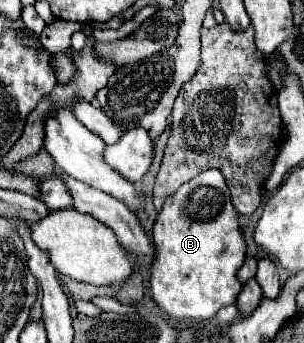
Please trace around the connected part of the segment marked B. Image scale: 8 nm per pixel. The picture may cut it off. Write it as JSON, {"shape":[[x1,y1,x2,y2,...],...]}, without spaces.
{"shape":[[206,170,188,180,176,194,168,196,158,214,154,228,152,228,152,242,154,242,154,262,150,266,150,290,152,300,158,304,172,318,184,320,208,320,220,308,230,306,236,302,240,294,240,282,236,278,238,268,244,264,246,244,240,232,238,214,230,202,230,190,224,182,220,170]]}

